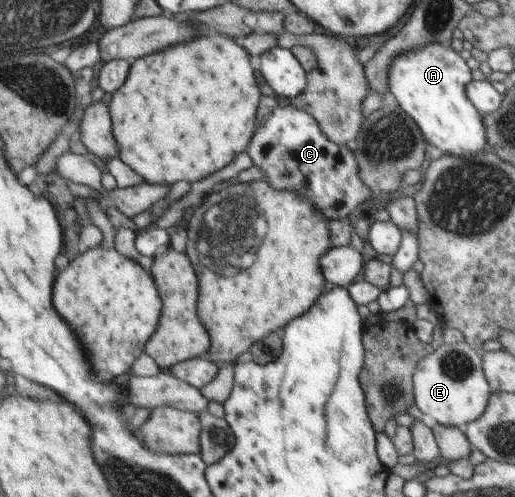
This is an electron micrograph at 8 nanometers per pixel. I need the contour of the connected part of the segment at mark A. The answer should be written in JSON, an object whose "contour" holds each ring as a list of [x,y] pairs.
{"contour":[[[438,42],[394,56],[388,70],[388,90],[422,130],[427,144],[458,158],[468,158],[489,148],[483,114],[470,104],[466,96],[466,84],[470,81],[472,73],[466,61],[450,44]]]}

